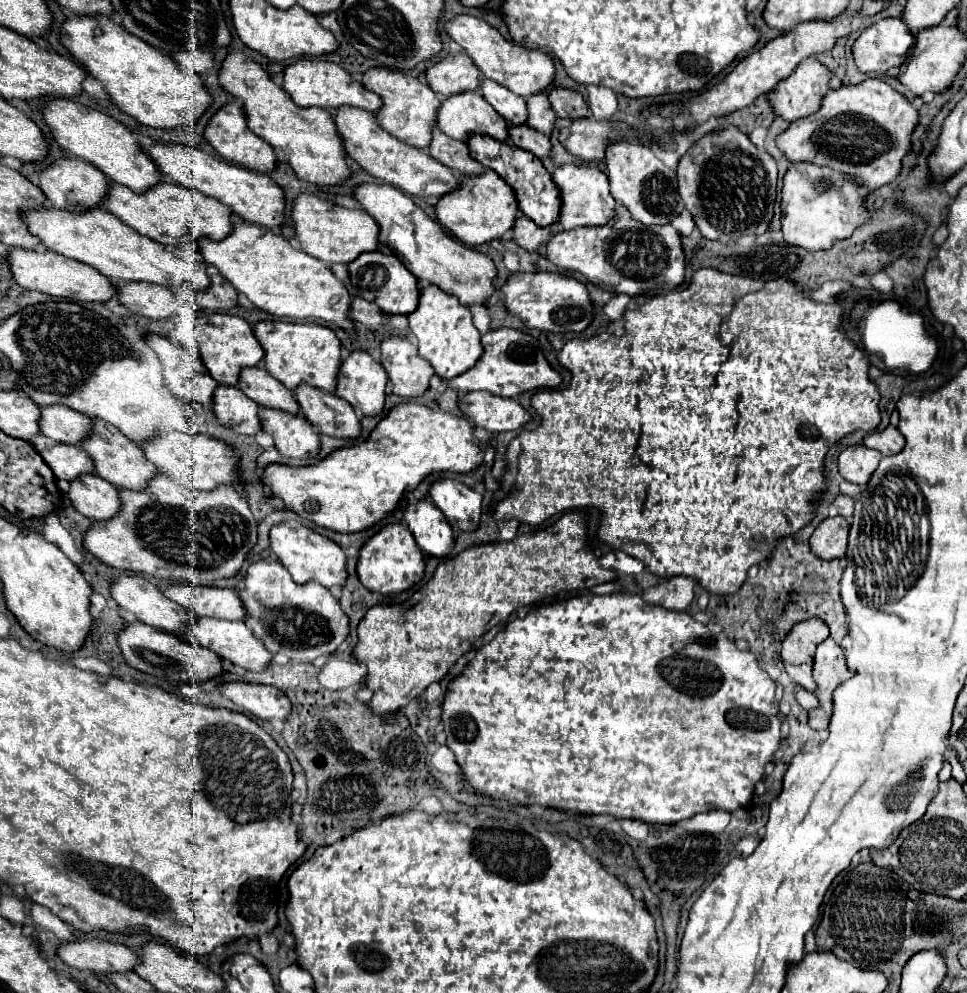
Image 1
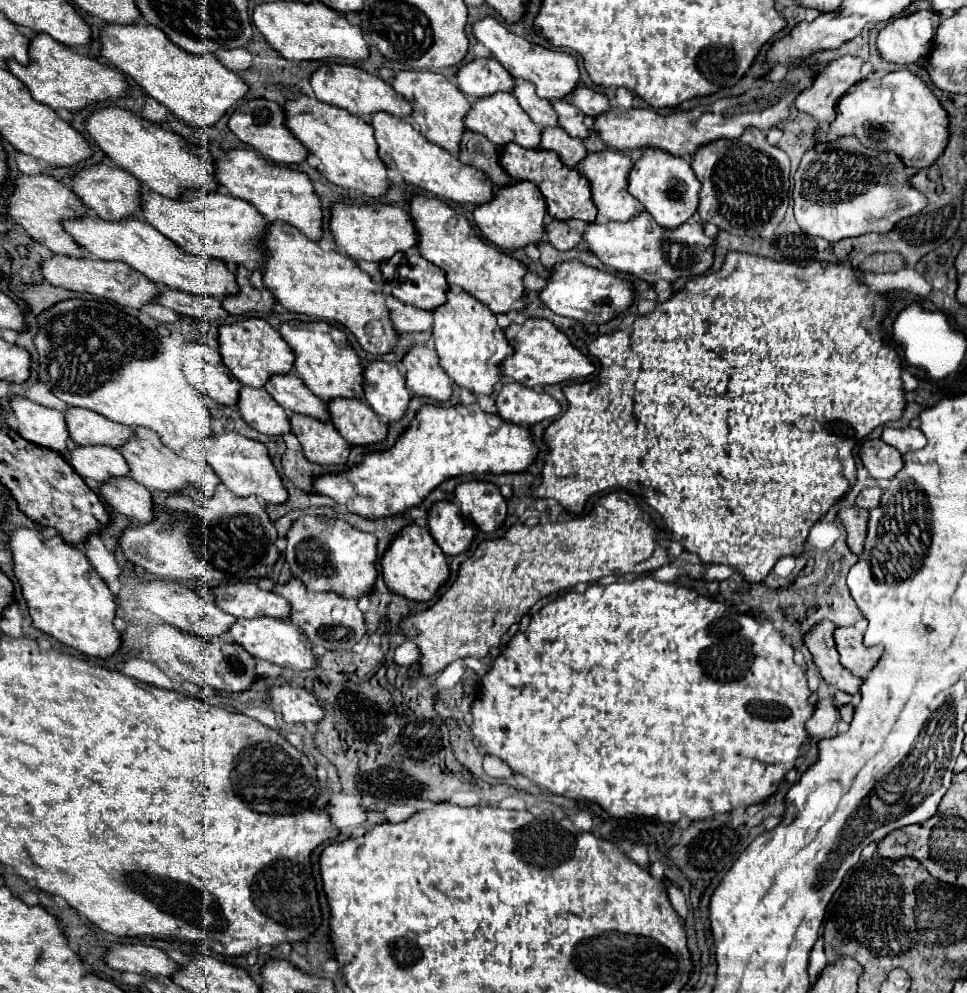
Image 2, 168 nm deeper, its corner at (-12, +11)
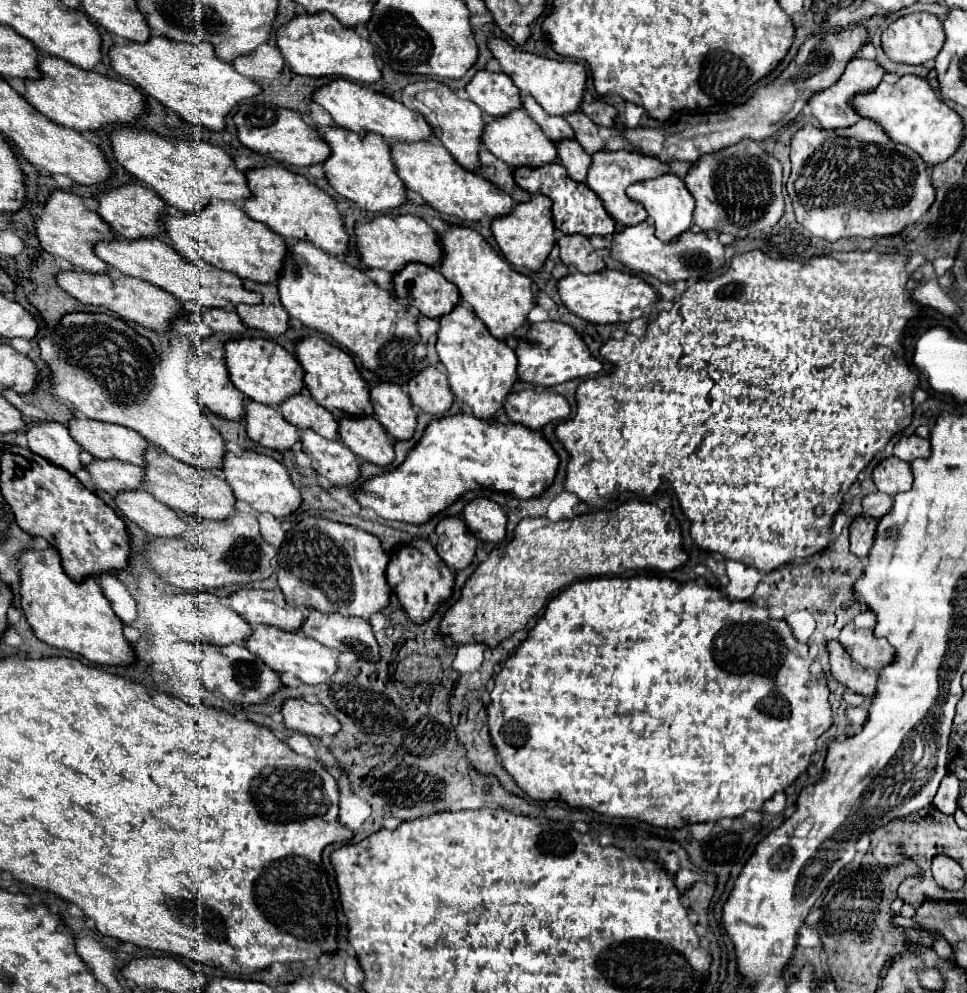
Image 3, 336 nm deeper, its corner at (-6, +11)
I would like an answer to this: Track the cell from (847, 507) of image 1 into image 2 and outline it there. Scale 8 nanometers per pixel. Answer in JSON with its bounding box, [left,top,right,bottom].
[856,487,882,509]

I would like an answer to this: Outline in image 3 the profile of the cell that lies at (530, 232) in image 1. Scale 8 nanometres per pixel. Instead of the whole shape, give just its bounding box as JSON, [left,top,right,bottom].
[556,235,604,273]

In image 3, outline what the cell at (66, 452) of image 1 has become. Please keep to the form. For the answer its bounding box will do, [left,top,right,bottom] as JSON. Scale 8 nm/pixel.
[84,459,144,493]

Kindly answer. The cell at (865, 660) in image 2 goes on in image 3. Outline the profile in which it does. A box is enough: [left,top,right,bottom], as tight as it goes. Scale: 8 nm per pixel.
[838,623,894,669]

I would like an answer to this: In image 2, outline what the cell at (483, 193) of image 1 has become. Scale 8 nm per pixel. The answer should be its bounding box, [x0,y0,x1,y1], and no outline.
[474,181,546,249]

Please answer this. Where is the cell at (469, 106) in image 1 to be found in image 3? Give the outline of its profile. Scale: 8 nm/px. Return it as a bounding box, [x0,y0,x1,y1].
[482,109,556,169]

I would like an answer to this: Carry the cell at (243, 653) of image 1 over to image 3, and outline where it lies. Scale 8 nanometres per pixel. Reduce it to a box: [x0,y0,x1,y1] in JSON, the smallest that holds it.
[244,625,338,685]

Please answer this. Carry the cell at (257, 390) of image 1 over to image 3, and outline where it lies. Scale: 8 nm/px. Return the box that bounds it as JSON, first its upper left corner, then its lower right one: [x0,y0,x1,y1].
[278,391,336,439]

